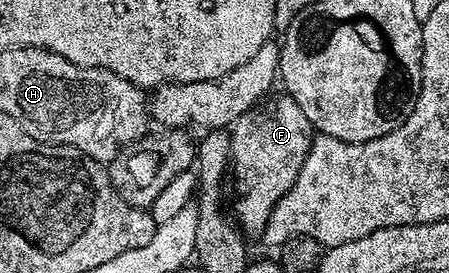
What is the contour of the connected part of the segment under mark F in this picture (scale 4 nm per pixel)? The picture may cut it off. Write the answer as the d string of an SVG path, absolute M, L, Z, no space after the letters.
M285 92L279 94L279 98L270 96L259 102L253 110L237 118L232 127L232 182L234 178L234 190L239 194L233 213L247 235L261 235L265 231L274 206L296 184L316 137L300 103Z

